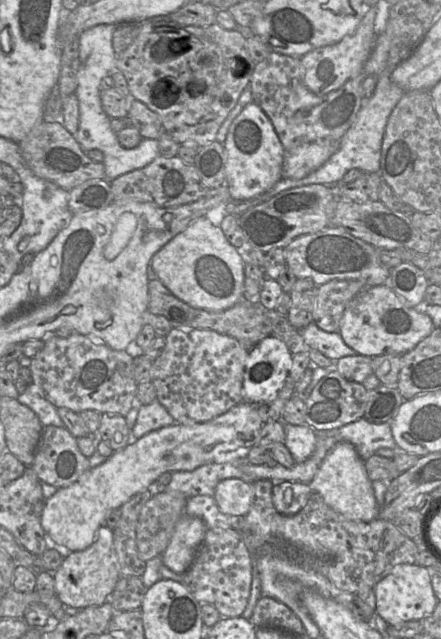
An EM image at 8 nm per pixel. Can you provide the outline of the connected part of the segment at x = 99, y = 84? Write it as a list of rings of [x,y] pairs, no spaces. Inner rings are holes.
[[[117,24],[95,25],[79,35],[80,65],[77,73],[75,95],[79,102],[79,127],[74,136],[86,152],[99,150],[103,153],[103,166],[107,180],[141,169],[160,155],[157,140],[143,138],[139,145],[132,149],[124,148],[118,141],[110,125],[110,117],[104,112],[100,93],[104,86],[111,86],[111,74],[116,68],[116,54],[112,46],[112,36]]]

